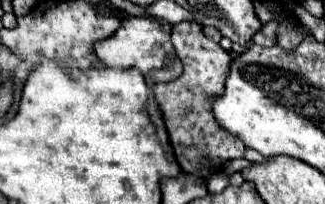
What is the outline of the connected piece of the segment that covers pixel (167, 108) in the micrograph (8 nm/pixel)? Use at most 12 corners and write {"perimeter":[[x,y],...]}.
{"perimeter":[[198,23],[172,25],[184,73],[154,95],[182,171],[244,155],[216,123],[230,55]]}

